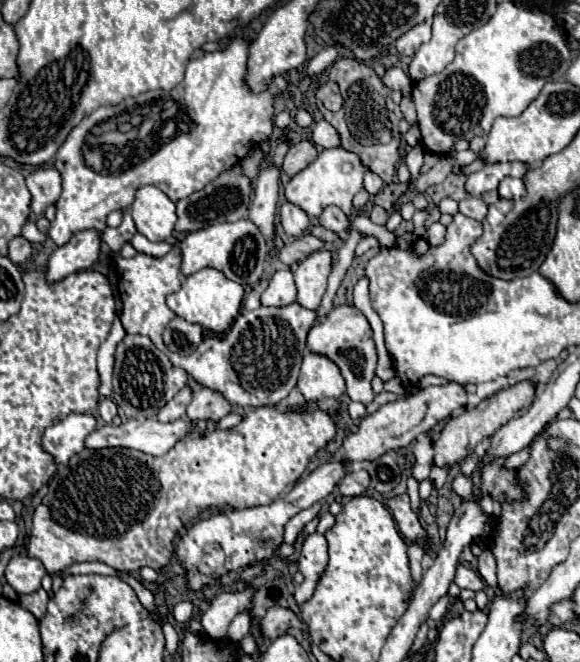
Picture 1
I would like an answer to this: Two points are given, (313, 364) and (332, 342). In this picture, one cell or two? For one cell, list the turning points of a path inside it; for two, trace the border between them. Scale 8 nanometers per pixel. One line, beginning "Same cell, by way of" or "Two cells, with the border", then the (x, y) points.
Two cells, with the border (307, 352), (324, 355), (325, 358), (336, 363), (347, 383), (345, 394)

